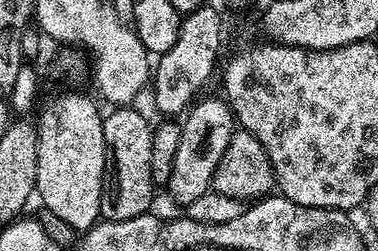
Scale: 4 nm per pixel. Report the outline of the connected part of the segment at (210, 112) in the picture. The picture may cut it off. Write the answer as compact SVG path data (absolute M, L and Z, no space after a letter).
M218 98L218 100L204 100L202 102L200 100L198 103L195 103L189 109L185 119L181 121L180 127L182 130L181 142L176 150L174 165L170 171L168 191L174 195L176 203L182 204L182 206L188 206L192 202L196 202L196 198L200 198L205 192L211 191L216 170L220 166L224 154L230 149L230 143L236 131L236 121L234 119L234 113L230 110L230 105L226 103L225 99Z

